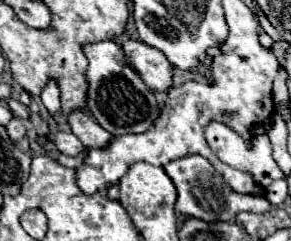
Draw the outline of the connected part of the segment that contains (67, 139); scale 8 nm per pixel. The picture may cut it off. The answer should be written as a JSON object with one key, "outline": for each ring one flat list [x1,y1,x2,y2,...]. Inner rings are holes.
{"outline":[[58,132,54,144,66,156,78,156,80,152,84,152,84,144,72,132]]}

